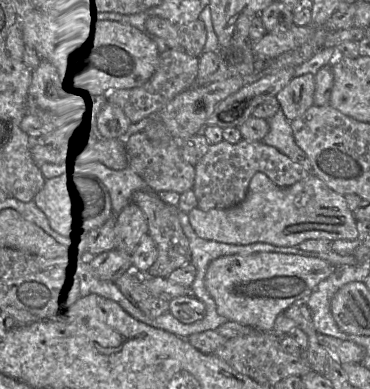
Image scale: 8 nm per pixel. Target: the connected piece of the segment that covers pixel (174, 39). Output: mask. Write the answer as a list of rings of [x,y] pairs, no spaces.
[[[149,17],[145,27],[152,35],[162,38],[168,49],[178,50],[194,57],[199,57],[204,52],[206,28],[200,19],[176,25],[167,19]]]

